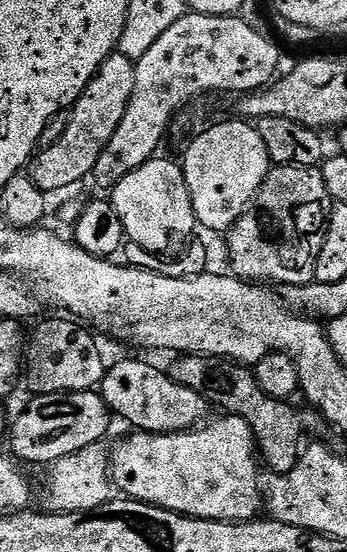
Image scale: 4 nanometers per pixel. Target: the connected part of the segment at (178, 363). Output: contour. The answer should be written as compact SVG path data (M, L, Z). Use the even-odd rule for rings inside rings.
M180 354L171 363L169 374L171 380L185 389L193 389L211 399L228 415L241 417L249 425L260 448L267 447L271 455L278 453L282 447L287 447L303 431L303 423L299 415L290 406L290 402L282 399L271 399L255 384L252 372L246 366L236 365L206 355Z

